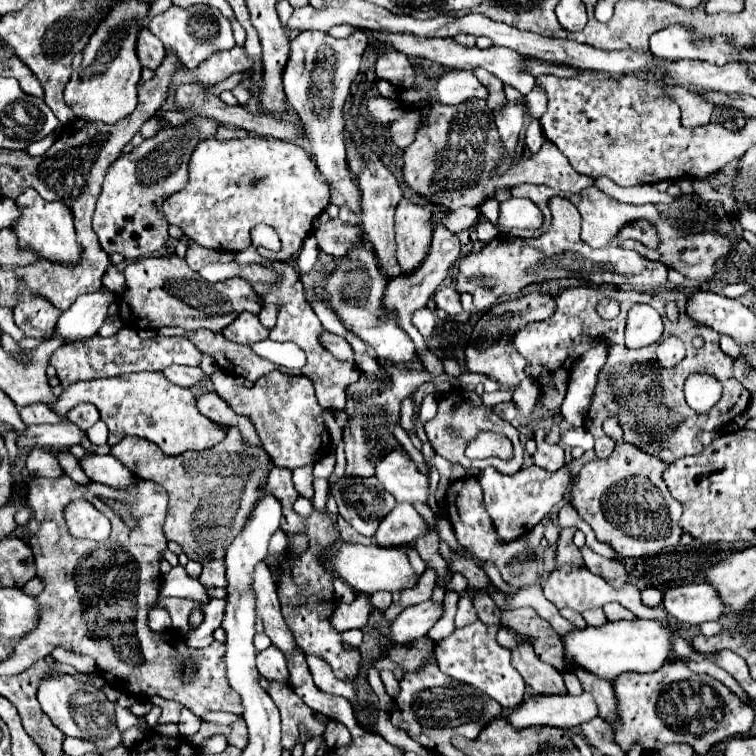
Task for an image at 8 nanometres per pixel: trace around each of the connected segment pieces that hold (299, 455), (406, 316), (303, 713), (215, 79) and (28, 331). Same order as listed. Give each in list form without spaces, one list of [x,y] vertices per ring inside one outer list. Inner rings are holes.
[[[217,370],[211,376],[215,392],[227,400],[227,404],[253,420],[257,434],[263,442],[265,452],[271,456],[273,464],[279,468],[299,468],[305,464],[315,464],[325,458],[329,452],[323,452],[331,444],[331,436],[327,432],[323,410],[315,400],[313,384],[305,376],[289,376],[279,370],[259,378],[253,388],[245,388],[243,384],[235,384],[233,376]]]
[[[435,228],[433,240],[431,240],[431,248],[429,248],[429,254],[427,254],[427,260],[421,264],[421,268],[417,268],[417,272],[413,272],[413,276],[409,276],[409,278],[403,278],[403,276],[401,276],[401,278],[397,278],[395,282],[391,280],[391,282],[387,284],[387,290],[385,290],[385,296],[383,296],[383,308],[385,308],[387,312],[395,312],[399,328],[403,328],[403,330],[409,334],[409,338],[415,342],[417,354],[423,352],[425,369],[435,375],[444,373],[443,360],[441,360],[439,356],[435,356],[433,352],[427,350],[423,336],[421,336],[421,334],[417,332],[417,328],[411,324],[411,316],[413,316],[415,310],[423,308],[423,306],[427,304],[427,300],[433,296],[433,292],[441,286],[441,282],[445,280],[449,268],[457,262],[459,254],[461,254],[461,250],[459,250],[459,238],[457,238],[453,232],[445,230],[445,228]]]
[[[271,682],[269,696],[279,706],[279,712],[283,718],[283,742],[281,742],[281,746],[285,750],[293,750],[293,746],[297,744],[297,740],[299,740],[297,726],[301,722],[307,726],[311,736],[325,732],[325,722],[323,724],[317,722],[313,716],[313,710],[289,686],[283,686],[279,682]]]
[[[231,48],[227,52],[217,52],[211,54],[209,60],[203,60],[203,64],[199,64],[199,68],[191,70],[191,80],[203,84],[205,88],[217,86],[221,80],[227,80],[233,72],[241,72],[247,66],[253,66],[255,58],[247,56],[245,48]]]
[[[19,288],[21,298],[15,312],[15,324],[25,332],[27,338],[43,338],[51,328],[55,328],[55,320],[59,320],[61,310],[51,306],[41,296],[33,296],[29,288]]]

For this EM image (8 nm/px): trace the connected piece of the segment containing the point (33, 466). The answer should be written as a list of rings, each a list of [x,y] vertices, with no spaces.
[[[35,448],[29,456],[27,456],[27,472],[29,474],[37,474],[41,478],[57,478],[63,474],[59,462],[55,456],[51,456],[49,452],[43,452],[39,448]]]

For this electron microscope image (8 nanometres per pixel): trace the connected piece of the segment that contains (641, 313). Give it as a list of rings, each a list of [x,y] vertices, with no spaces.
[[[635,304],[627,316],[625,344],[629,348],[643,348],[657,342],[663,334],[663,320],[649,304]]]

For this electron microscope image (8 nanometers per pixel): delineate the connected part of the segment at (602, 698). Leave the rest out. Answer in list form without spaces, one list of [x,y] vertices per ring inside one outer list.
[[[579,668],[579,672],[575,672],[575,676],[579,678],[581,686],[585,692],[595,696],[595,702],[599,704],[599,716],[607,722],[617,720],[615,714],[615,694],[611,688],[609,680],[599,680],[599,676],[591,676],[591,672],[583,672],[583,668]]]

